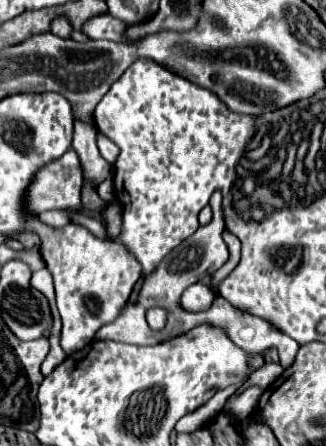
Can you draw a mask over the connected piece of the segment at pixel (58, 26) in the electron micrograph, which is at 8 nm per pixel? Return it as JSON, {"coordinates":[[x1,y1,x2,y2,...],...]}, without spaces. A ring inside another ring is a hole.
{"coordinates":[[54,19,52,21,52,33,58,35,58,37,70,37,73,29,70,23,66,19]]}

